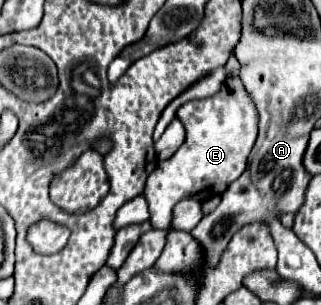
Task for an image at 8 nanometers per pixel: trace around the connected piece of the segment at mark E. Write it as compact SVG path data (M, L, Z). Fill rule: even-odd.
M239 77L226 80L218 95L180 107L178 119L186 129L186 141L168 161L160 161L146 181L144 197L154 229L170 229L172 209L180 199L192 197L196 201L208 201L224 193L226 187L244 173L258 135L258 113Z

